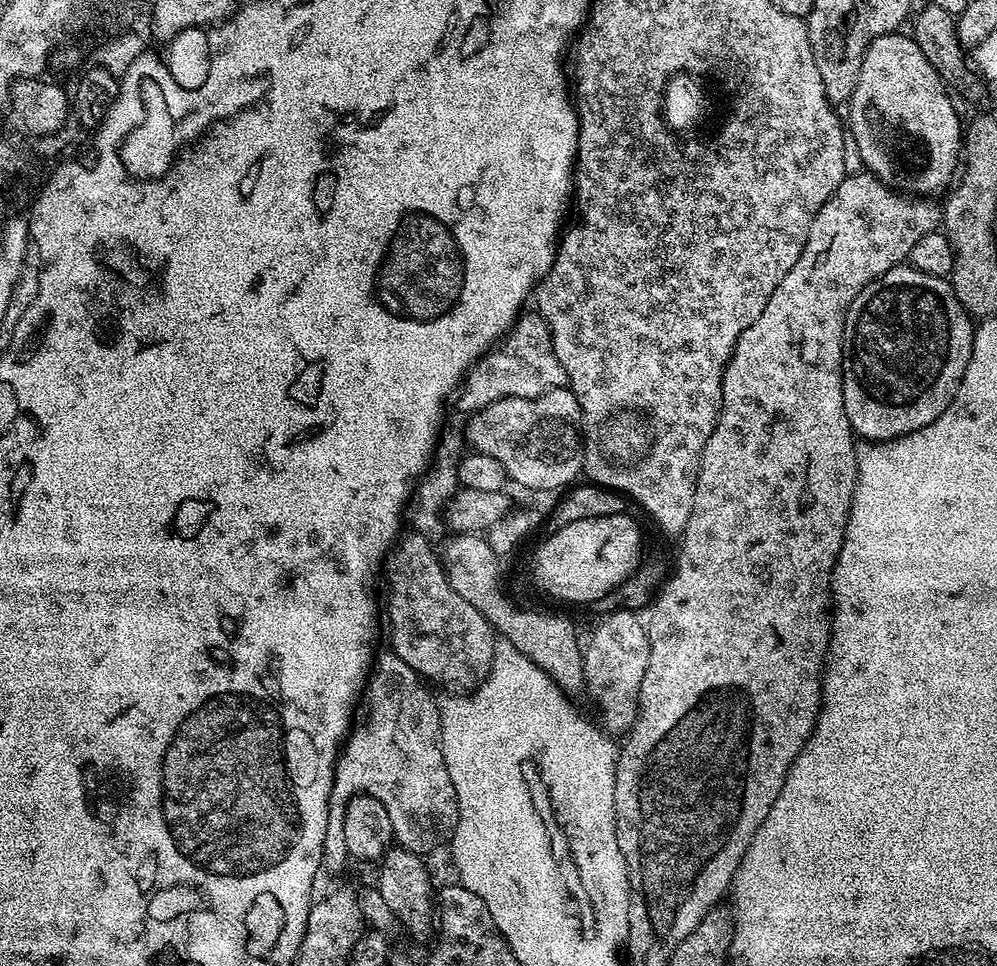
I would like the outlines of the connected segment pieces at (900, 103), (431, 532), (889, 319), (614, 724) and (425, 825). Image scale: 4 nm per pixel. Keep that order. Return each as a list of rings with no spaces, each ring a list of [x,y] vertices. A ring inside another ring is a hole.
[[[894,31],[870,42],[862,58],[862,70],[856,84],[864,88],[876,104],[880,104],[880,112],[884,112],[888,120],[912,124],[912,132],[920,132],[920,136],[932,144],[932,176],[928,176],[920,188],[933,188],[939,193],[953,183],[958,172],[958,157],[962,152],[962,120],[960,124],[960,116],[948,97],[945,80],[937,74],[934,66],[930,66],[926,54],[922,54],[911,35],[900,35],[899,31]]]
[[[458,407],[447,411],[444,423],[441,425],[441,437],[437,445],[436,454],[438,463],[429,473],[429,482],[426,482],[427,480],[419,481],[414,488],[414,495],[410,502],[411,508],[408,512],[409,518],[411,516],[411,529],[422,534],[427,541],[430,541],[433,544],[443,543],[448,534],[444,511],[447,509],[449,501],[452,500],[460,488],[460,462],[463,459],[466,450],[469,419],[470,414]]]
[[[905,262],[886,270],[877,280],[871,280],[850,302],[846,322],[844,323],[844,405],[846,406],[846,418],[850,422],[853,433],[861,441],[879,442],[881,440],[896,440],[899,436],[908,436],[911,432],[922,430],[934,422],[950,406],[951,393],[954,382],[959,382],[962,374],[966,374],[966,366],[970,362],[970,350],[972,349],[972,333],[974,331],[973,317],[958,302],[951,283],[945,277],[926,274],[922,270],[912,267]],[[928,392],[945,392],[945,396],[928,396]]]
[[[635,611],[607,613],[582,648],[584,688],[600,711],[603,731],[609,734],[627,733],[636,720],[642,674],[646,674],[646,662],[650,658],[648,629],[638,617]]]
[[[385,650],[381,656],[379,653],[362,693],[363,703],[368,703],[368,713],[361,724],[359,721],[349,731],[338,756],[339,787],[341,784],[344,788],[353,788],[353,793],[378,798],[390,814],[399,843],[415,846],[424,854],[434,851],[439,844],[447,845],[451,841],[460,817],[458,794],[454,794],[454,782],[450,782],[450,770],[446,770],[440,749],[440,706],[435,699],[432,701],[427,687],[429,685],[422,677],[406,666],[395,652]]]

